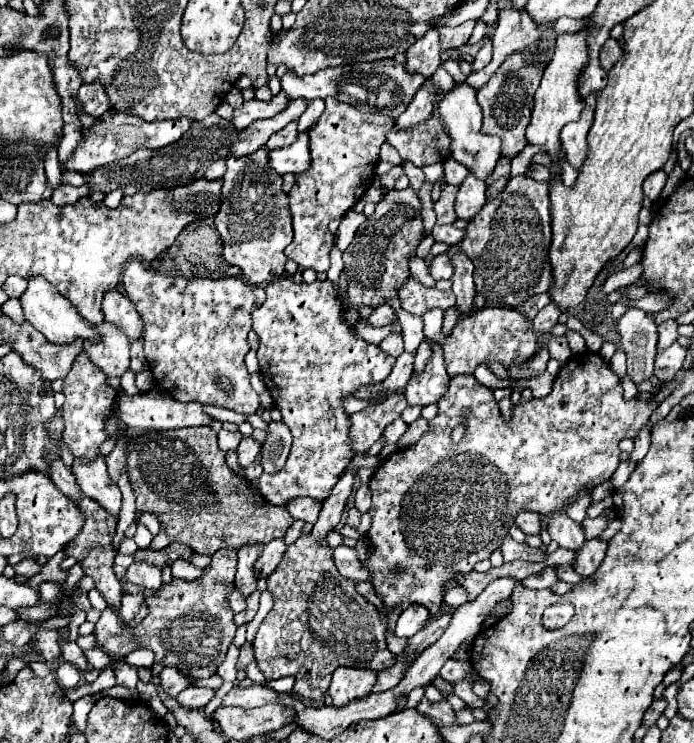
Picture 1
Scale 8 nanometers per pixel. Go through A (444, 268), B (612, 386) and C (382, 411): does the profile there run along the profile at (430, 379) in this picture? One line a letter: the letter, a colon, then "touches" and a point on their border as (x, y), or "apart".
A: apart
B: touches (445, 391)
C: touches (406, 400)

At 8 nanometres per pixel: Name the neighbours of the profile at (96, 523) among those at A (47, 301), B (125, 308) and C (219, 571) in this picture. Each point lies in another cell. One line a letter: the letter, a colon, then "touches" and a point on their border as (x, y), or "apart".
A: apart
B: apart
C: touches (113, 611)

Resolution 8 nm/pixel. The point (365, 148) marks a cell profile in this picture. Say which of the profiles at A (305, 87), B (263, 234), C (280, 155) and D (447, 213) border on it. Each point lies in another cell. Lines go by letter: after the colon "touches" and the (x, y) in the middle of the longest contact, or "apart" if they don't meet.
A: touches (359, 109)
B: touches (291, 226)
C: touches (309, 154)
D: apart

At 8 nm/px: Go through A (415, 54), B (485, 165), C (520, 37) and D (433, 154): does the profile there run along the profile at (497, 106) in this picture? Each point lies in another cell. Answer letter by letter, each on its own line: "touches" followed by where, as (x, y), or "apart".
A: apart
B: touches (481, 124)
C: touches (500, 66)
D: apart

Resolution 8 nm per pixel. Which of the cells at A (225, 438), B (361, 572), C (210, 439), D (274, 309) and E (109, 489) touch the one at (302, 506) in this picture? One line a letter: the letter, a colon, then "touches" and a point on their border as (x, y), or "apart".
A: apart
B: apart
C: touches (289, 513)
D: touches (304, 496)
E: apart

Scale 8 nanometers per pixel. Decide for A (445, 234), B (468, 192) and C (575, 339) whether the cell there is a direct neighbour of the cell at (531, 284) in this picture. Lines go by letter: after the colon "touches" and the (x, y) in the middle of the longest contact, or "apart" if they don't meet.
A: touches (464, 236)
B: touches (479, 210)
C: apart

